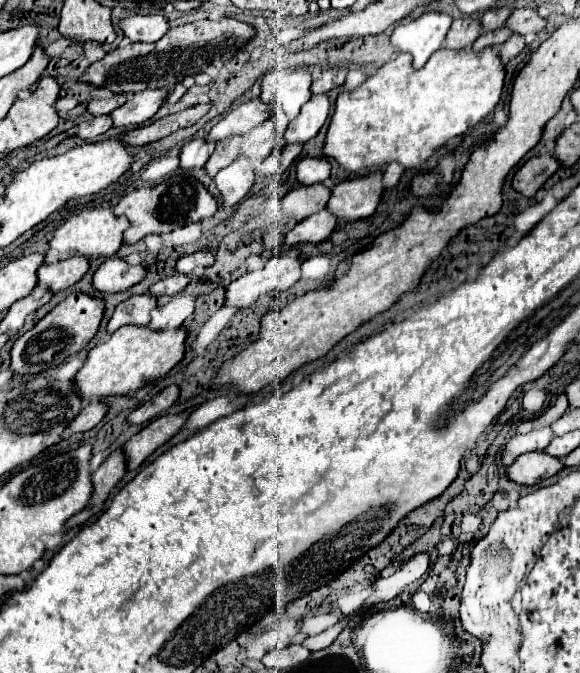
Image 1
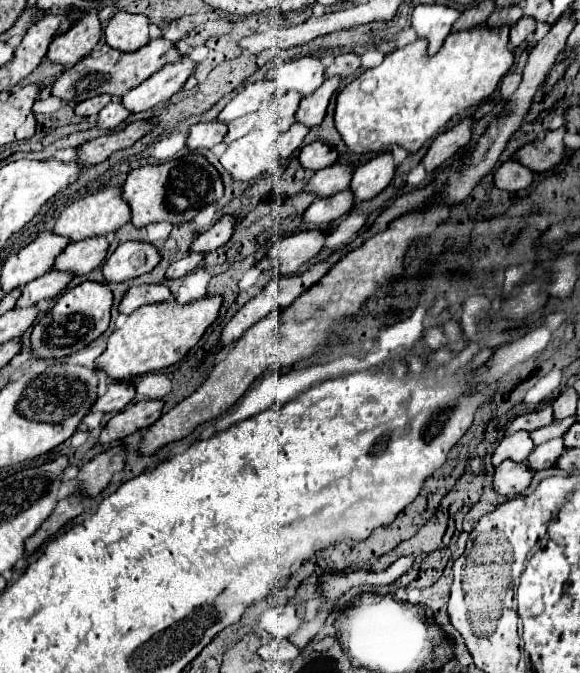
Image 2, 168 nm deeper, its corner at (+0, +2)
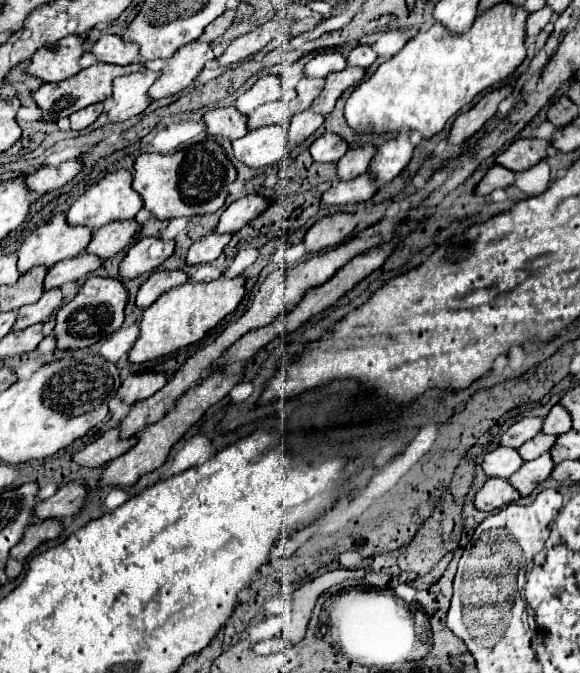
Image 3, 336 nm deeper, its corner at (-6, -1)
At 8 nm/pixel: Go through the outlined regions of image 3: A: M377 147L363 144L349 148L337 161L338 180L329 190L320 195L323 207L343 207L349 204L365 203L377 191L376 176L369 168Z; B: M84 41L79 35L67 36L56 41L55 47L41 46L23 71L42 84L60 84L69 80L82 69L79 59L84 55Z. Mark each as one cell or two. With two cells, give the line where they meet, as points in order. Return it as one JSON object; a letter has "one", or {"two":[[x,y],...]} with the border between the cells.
{"A":{"two":[[368,167],[364,172],[348,180],[338,180]]},"B":"one"}

